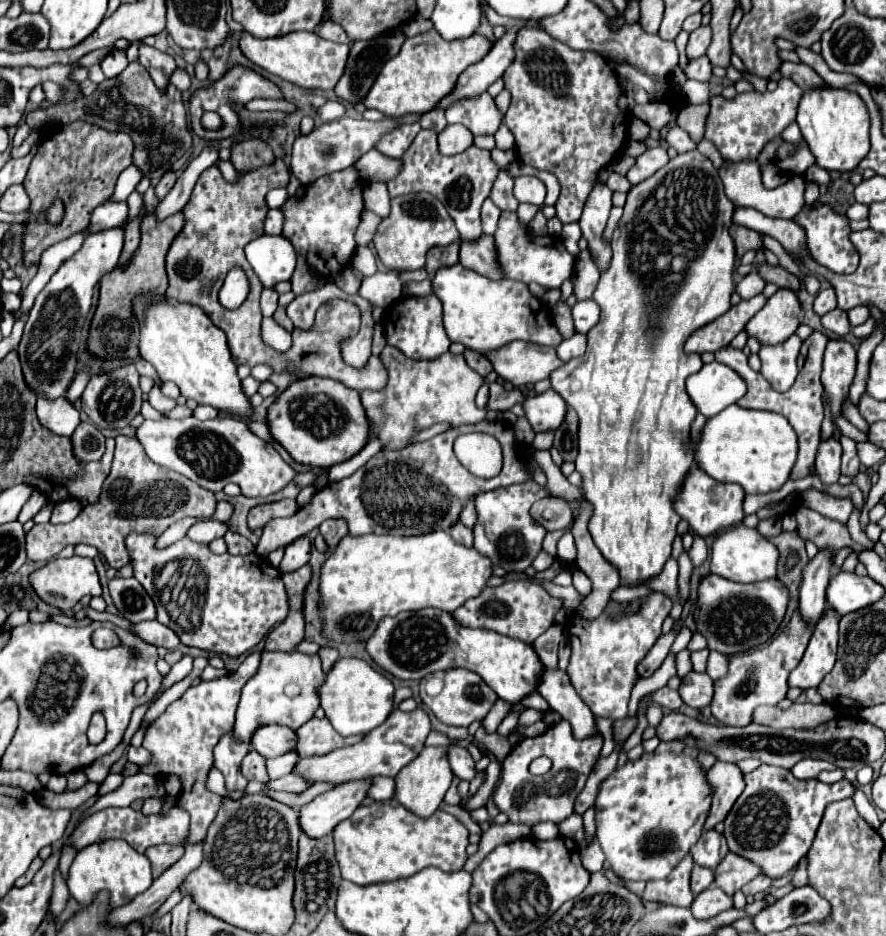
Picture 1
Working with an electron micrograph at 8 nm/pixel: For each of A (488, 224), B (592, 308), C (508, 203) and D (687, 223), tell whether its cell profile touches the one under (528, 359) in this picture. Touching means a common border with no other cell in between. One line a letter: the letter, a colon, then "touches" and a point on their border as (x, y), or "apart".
A: apart
B: apart
C: apart
D: touches (555, 369)

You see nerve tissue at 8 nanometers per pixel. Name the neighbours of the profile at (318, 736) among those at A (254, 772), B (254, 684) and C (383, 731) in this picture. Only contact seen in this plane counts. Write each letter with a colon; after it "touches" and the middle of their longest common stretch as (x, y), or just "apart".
A: apart
B: touches (304, 723)
C: touches (332, 750)

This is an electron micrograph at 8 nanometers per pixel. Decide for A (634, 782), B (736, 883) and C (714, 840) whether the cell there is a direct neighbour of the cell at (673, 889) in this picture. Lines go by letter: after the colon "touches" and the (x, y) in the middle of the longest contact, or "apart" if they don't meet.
A: touches (670, 873)
B: apart
C: touches (692, 858)

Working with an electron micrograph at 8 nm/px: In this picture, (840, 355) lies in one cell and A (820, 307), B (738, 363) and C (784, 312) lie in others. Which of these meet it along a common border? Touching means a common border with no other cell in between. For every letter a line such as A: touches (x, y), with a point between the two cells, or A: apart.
A: apart
B: touches (822, 364)
C: apart

